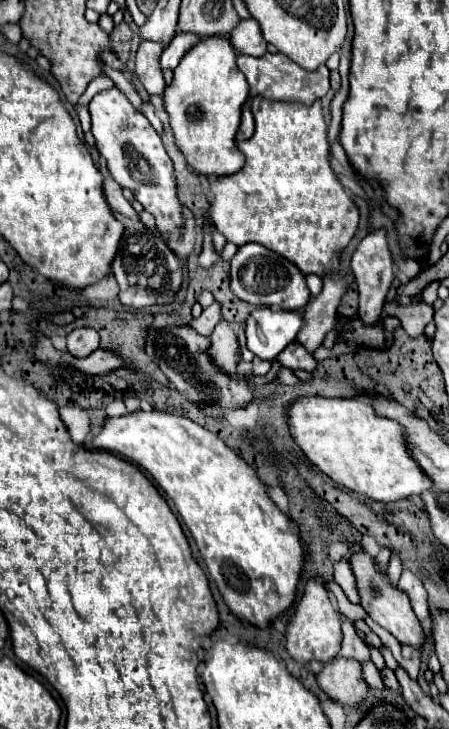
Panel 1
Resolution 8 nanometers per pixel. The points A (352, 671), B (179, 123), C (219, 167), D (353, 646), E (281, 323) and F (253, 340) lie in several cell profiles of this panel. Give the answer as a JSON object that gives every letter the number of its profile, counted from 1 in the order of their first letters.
{"A":1,"B":2,"C":2,"D":3,"E":4,"F":4}

